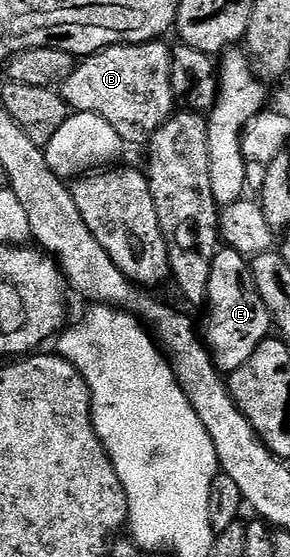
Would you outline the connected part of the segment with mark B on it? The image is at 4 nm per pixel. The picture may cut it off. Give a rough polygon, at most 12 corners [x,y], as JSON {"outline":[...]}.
{"outline":[[165,41],[86,55],[59,86],[74,112],[144,144],[175,111]]}

